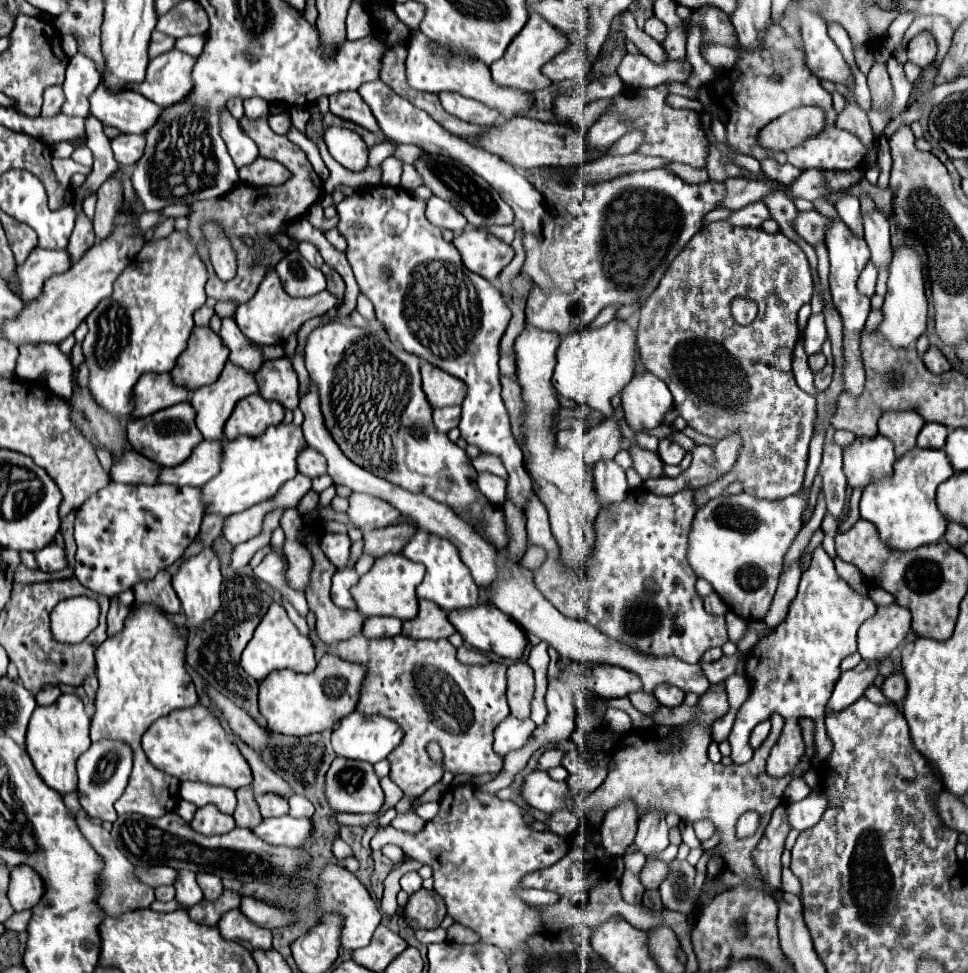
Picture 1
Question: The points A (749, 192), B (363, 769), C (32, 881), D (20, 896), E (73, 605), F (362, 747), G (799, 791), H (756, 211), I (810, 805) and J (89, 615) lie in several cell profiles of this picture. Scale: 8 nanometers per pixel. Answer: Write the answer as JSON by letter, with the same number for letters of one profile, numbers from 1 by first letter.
{"A":1,"B":2,"C":3,"D":3,"E":4,"F":5,"G":6,"H":7,"I":8,"J":4}

